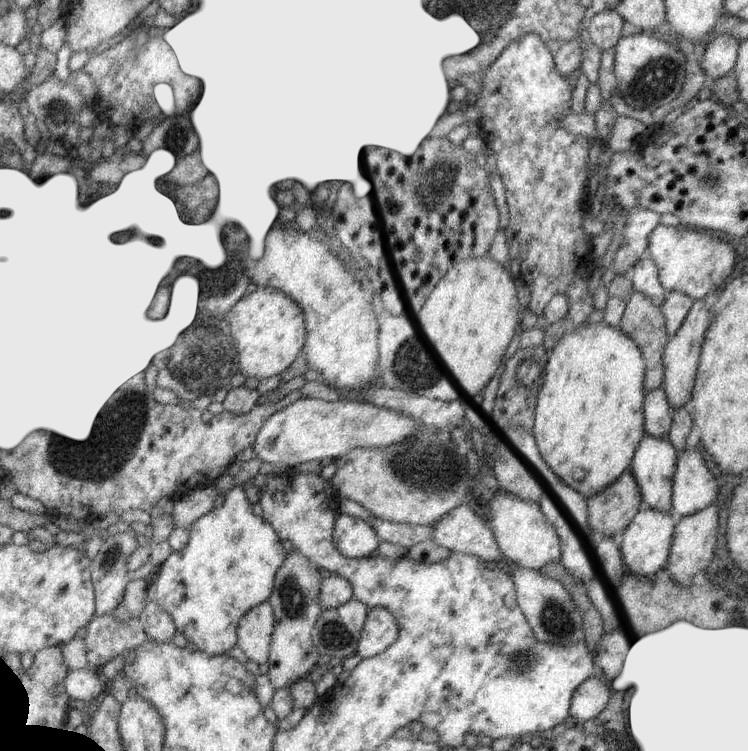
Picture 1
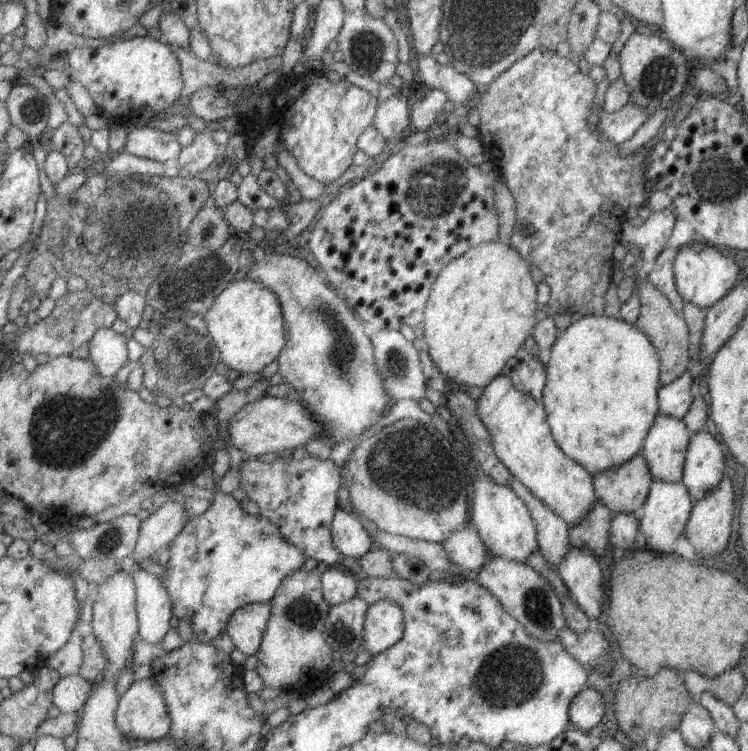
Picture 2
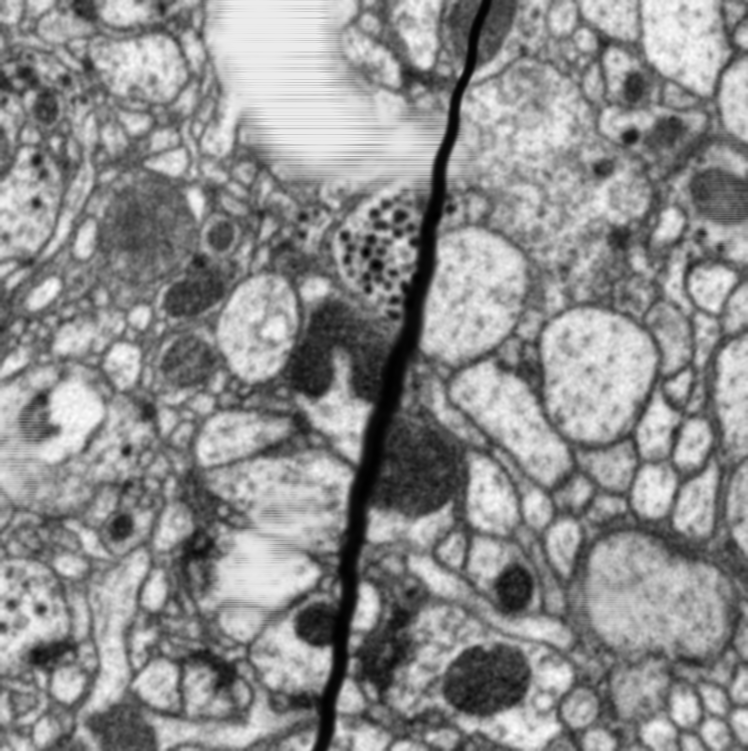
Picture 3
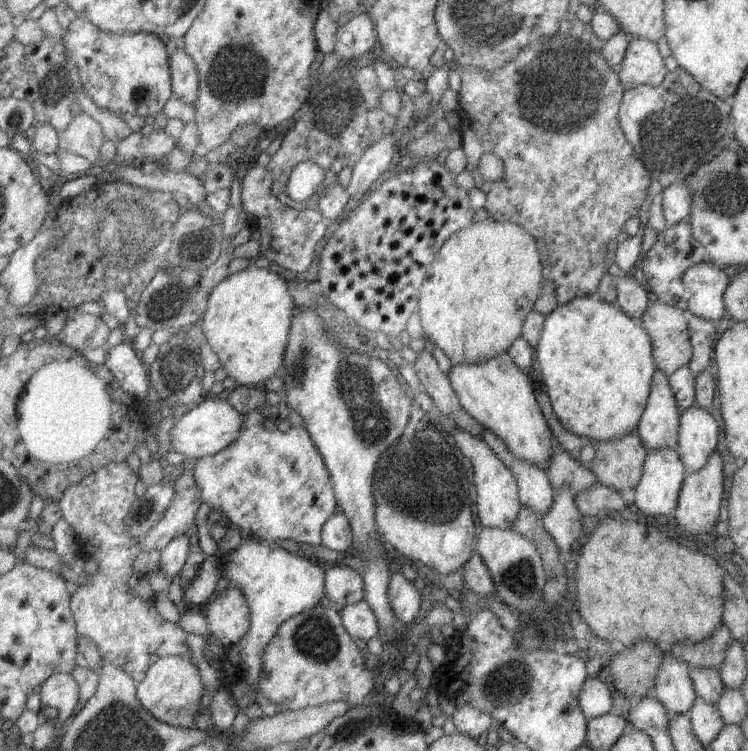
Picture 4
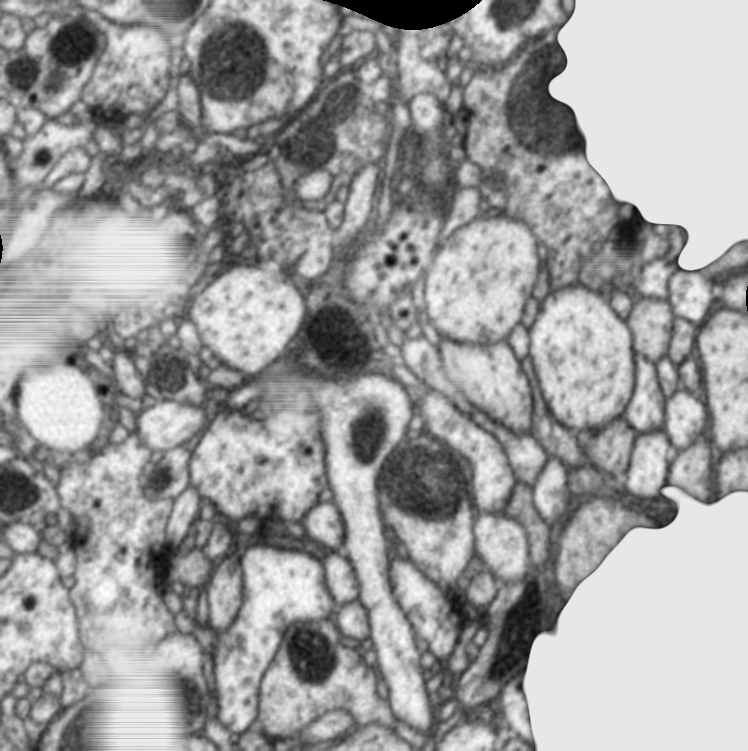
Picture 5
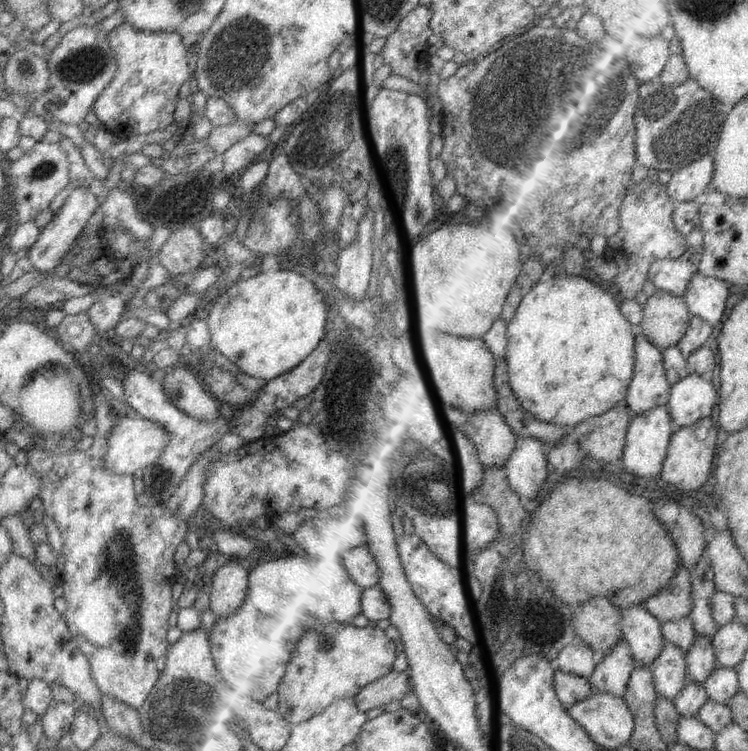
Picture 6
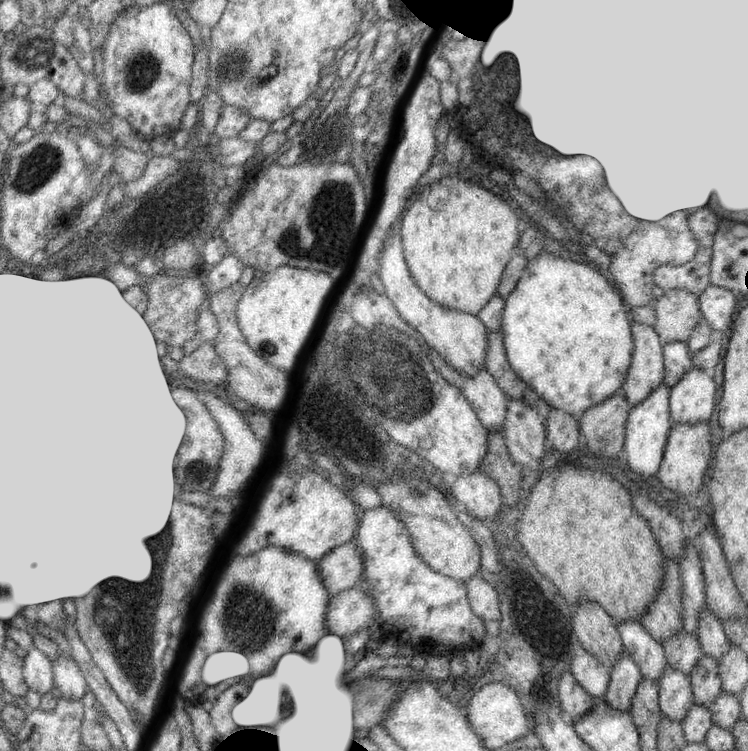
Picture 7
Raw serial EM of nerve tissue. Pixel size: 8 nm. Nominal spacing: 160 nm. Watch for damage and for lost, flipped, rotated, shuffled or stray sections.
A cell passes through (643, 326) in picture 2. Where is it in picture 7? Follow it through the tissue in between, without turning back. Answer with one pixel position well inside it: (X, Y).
(676, 315)

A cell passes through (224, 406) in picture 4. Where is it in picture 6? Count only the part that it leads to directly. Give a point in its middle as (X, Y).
(135, 443)

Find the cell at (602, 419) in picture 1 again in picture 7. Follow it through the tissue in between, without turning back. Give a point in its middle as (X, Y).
(568, 336)

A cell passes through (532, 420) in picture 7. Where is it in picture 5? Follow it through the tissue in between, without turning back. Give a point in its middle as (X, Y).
(550, 491)

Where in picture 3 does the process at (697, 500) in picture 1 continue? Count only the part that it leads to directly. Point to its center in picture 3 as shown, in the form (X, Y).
(692, 448)

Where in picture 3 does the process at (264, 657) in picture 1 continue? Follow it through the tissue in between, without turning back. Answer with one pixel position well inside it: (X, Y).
(239, 622)

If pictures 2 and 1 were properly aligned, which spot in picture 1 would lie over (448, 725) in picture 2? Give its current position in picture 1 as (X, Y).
(456, 716)

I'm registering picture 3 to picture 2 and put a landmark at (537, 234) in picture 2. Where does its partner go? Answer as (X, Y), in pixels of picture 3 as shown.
(524, 232)

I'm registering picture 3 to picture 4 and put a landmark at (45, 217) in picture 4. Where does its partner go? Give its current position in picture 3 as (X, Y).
(67, 217)

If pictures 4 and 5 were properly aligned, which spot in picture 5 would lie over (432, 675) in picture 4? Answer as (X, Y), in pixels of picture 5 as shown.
(425, 676)

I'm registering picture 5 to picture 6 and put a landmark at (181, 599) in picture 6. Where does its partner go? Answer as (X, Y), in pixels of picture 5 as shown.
(176, 585)

